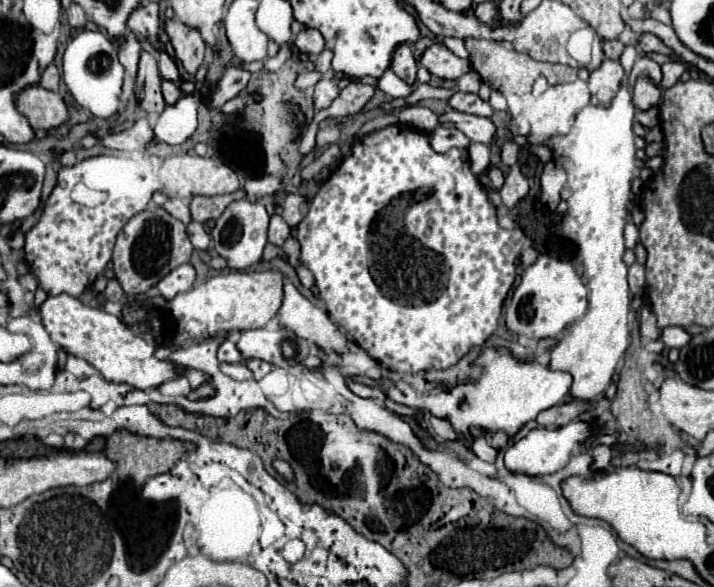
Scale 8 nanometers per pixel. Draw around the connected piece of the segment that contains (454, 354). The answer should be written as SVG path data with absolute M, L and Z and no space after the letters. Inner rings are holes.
M393 124L381 130L375 130L367 136L363 136L359 142L353 144L353 150L341 166L329 176L329 180L319 188L317 196L311 202L309 214L297 224L297 240L301 244L301 262L313 272L315 286L319 288L319 298L325 302L329 314L335 318L335 322L361 346L369 356L373 356L377 362L385 364L391 370L397 372L423 372L423 370L443 370L453 364L457 364L473 346L483 346L485 340L497 330L503 300L507 298L517 270L515 270L515 258L519 256L523 248L525 234L521 228L505 230L497 224L495 216L495 204L489 200L487 190L479 184L475 174L471 172L467 150L451 148L445 154L433 152L429 144L429 134L407 124ZM415 192L425 194L423 200L415 200Z

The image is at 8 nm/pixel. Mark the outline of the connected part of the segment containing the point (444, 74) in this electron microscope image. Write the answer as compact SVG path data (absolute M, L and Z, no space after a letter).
M431 44L421 60L419 66L427 68L431 74L447 80L457 80L465 72L469 72L469 60L457 58L453 52L449 52L443 44Z

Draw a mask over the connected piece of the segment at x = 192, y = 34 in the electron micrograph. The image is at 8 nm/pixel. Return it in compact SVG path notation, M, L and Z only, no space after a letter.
M173 18L165 22L165 34L173 44L175 56L181 60L183 70L189 74L195 74L205 56L203 38L199 38L199 32L187 30L187 26L183 26L179 20Z

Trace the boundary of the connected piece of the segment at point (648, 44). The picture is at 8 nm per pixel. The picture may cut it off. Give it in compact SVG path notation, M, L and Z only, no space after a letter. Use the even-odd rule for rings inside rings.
M641 34L639 36L639 48L645 52L645 54L651 54L651 52L657 52L657 54L665 54L669 58L677 58L677 54L663 44L661 38L657 38L655 34Z

